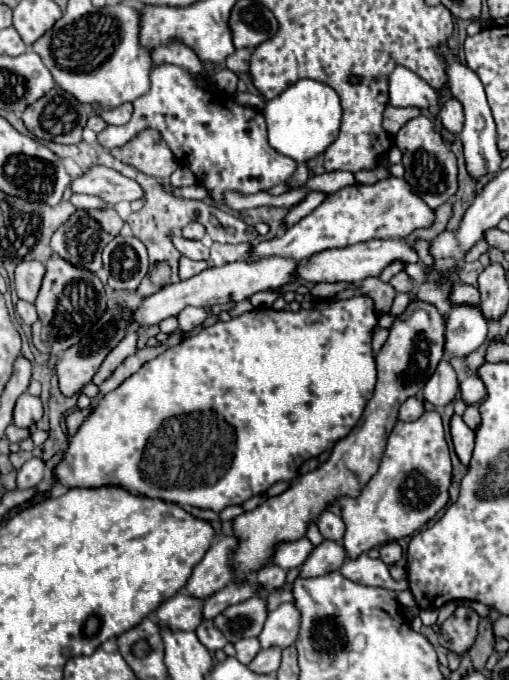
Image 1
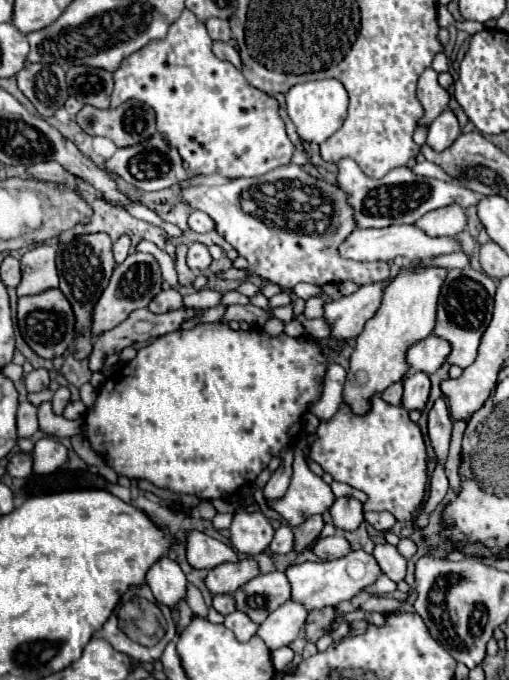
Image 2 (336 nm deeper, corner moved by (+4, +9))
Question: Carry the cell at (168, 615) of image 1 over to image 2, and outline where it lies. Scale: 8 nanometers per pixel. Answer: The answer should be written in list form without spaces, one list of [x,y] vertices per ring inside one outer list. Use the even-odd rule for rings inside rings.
[[[248,557],[238,563],[224,563],[220,567],[210,569],[204,583],[212,595],[224,595],[224,593],[234,593],[238,587],[242,587],[248,579],[256,575],[258,575],[258,565],[252,557]]]

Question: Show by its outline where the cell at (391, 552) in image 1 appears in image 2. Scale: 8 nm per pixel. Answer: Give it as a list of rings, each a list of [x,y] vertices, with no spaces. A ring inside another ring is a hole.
[[[382,511],[382,513],[366,513],[364,519],[366,519],[376,531],[380,531],[380,533],[390,531],[390,529],[394,527],[394,523],[396,523],[396,519],[394,519],[390,513],[386,513],[386,511]]]

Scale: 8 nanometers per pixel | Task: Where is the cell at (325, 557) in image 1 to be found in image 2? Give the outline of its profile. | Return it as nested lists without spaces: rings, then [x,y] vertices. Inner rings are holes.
[[[346,497],[334,501],[334,505],[330,507],[330,515],[332,515],[332,525],[344,531],[356,531],[358,525],[364,521],[362,503]]]

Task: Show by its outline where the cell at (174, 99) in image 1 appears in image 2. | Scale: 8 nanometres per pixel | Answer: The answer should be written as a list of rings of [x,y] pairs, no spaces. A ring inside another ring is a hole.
[[[184,9],[182,15],[170,25],[168,35],[148,47],[132,53],[114,71],[114,91],[110,107],[116,109],[128,99],[148,103],[156,111],[158,133],[178,149],[180,157],[188,163],[188,169],[196,175],[220,173],[222,177],[260,177],[274,167],[286,165],[292,159],[294,145],[286,135],[284,121],[278,117],[278,101],[264,91],[252,87],[246,77],[232,67],[216,59],[212,53],[212,39],[208,37],[206,25]]]

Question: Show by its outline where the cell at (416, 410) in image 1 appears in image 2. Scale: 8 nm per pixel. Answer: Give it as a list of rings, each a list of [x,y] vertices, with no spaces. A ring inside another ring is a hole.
[[[392,383],[392,387],[388,387],[384,393],[382,393],[382,399],[390,405],[402,405],[402,393],[404,393],[404,387],[402,383]]]

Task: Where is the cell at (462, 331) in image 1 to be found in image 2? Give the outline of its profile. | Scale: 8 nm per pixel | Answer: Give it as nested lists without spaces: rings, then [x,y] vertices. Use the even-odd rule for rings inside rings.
[[[432,333],[428,339],[418,341],[408,349],[408,363],[412,369],[424,371],[430,375],[446,363],[450,351],[452,351],[452,345],[446,339]]]

